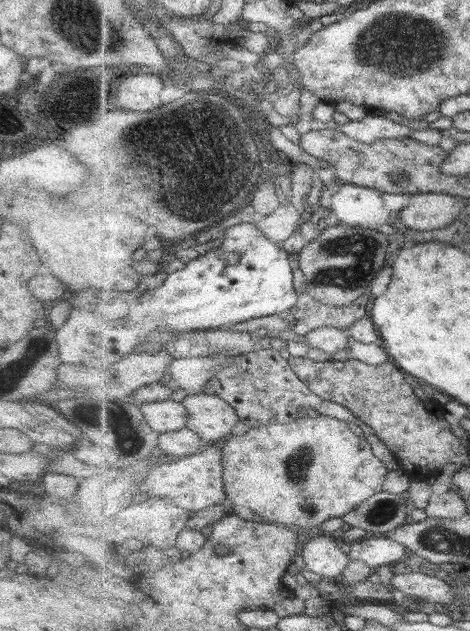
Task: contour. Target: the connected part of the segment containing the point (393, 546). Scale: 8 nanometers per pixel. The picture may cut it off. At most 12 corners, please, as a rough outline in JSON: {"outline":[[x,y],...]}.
{"outline":[[387,535],[353,542],[350,560],[371,568],[410,555],[406,546]]}

